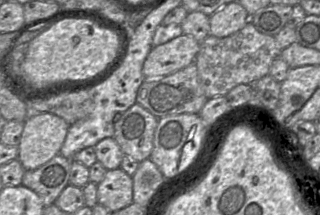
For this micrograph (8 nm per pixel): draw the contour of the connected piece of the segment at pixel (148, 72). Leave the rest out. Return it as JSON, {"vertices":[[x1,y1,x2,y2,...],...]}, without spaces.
{"vertices":[[181,34,158,46,153,46,143,65,145,78,163,78,193,63,200,43,192,36]]}

